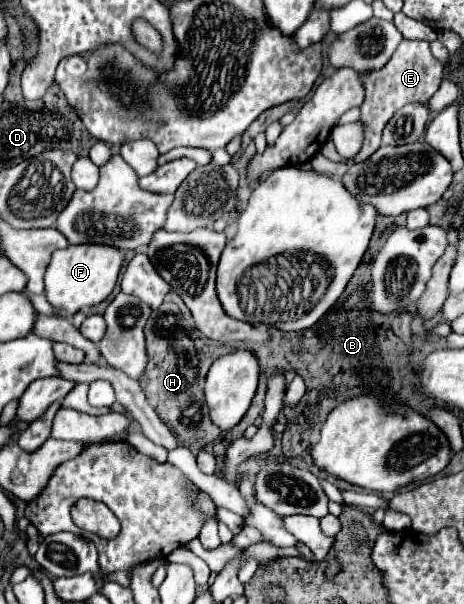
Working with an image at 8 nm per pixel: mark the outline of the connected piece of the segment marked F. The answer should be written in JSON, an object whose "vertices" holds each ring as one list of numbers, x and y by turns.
{"vertices":[[72,244,64,250,56,250,52,254,50,266,44,276,48,302,62,316,72,316,82,308,100,304,114,290,122,262,124,262,124,252,112,246,100,246,100,244,76,244,74,246]]}

